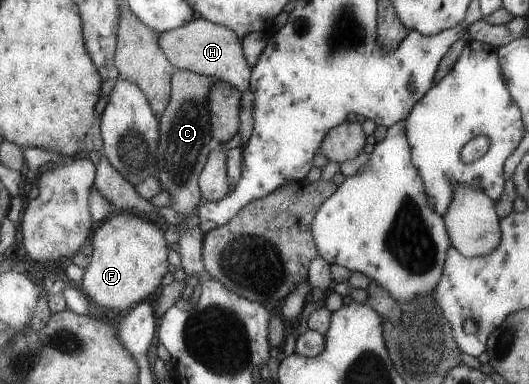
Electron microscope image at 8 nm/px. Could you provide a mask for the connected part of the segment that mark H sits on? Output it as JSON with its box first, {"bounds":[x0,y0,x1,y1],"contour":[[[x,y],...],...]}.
{"bounds":[157,18,251,92],"contour":[[[200,18],[157,34],[158,46],[174,70],[189,70],[209,76],[242,92],[248,89],[251,67],[243,57],[240,39],[230,29]]]}

